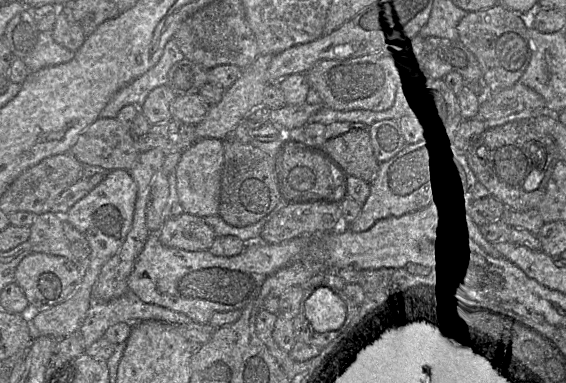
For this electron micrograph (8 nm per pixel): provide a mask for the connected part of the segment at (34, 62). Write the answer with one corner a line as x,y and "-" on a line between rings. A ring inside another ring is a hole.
39,32
33,51
23,62
29,73
32,73
46,67
69,62
74,57
74,53
55,42
52,32

